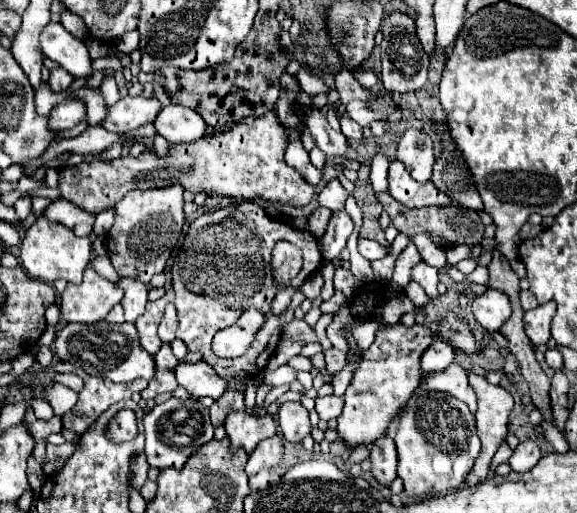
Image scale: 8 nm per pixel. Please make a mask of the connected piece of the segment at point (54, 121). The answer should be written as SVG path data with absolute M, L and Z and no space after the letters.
M64 100L60 104L56 104L50 112L50 122L48 128L52 132L58 130L70 130L76 124L80 124L86 118L86 106L82 100Z

